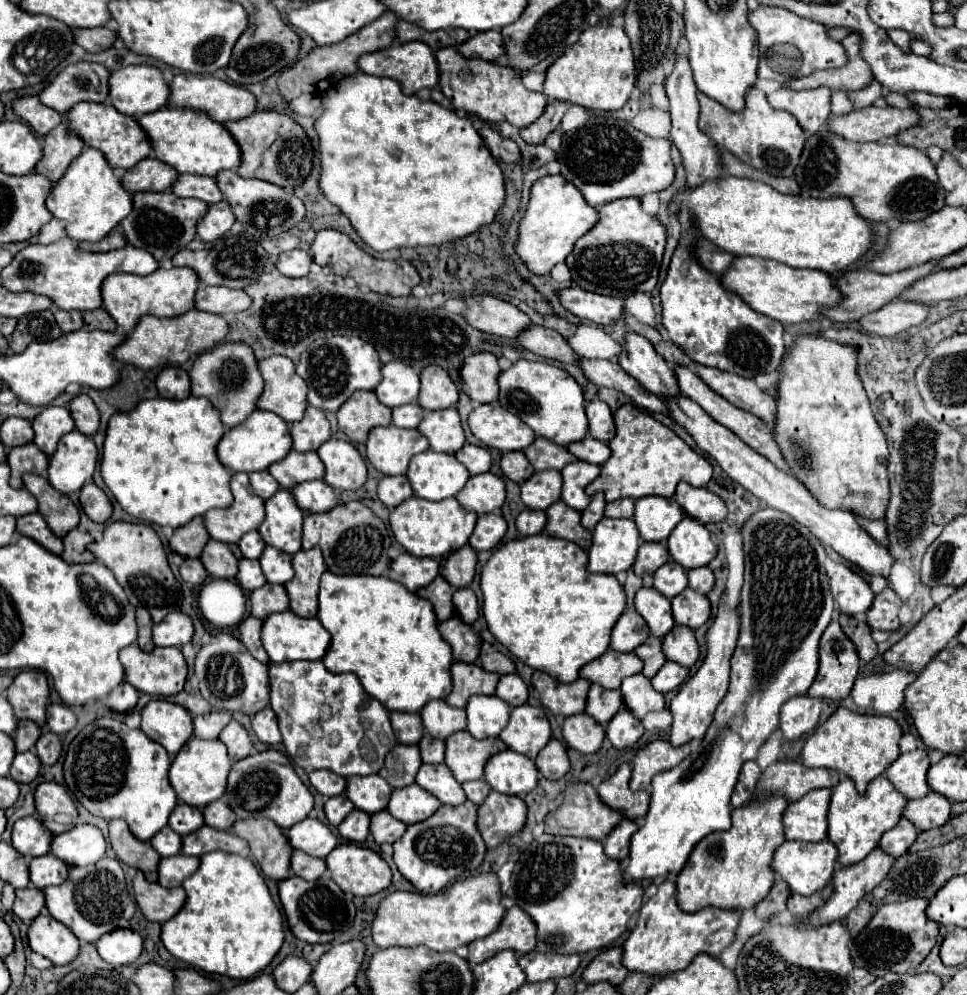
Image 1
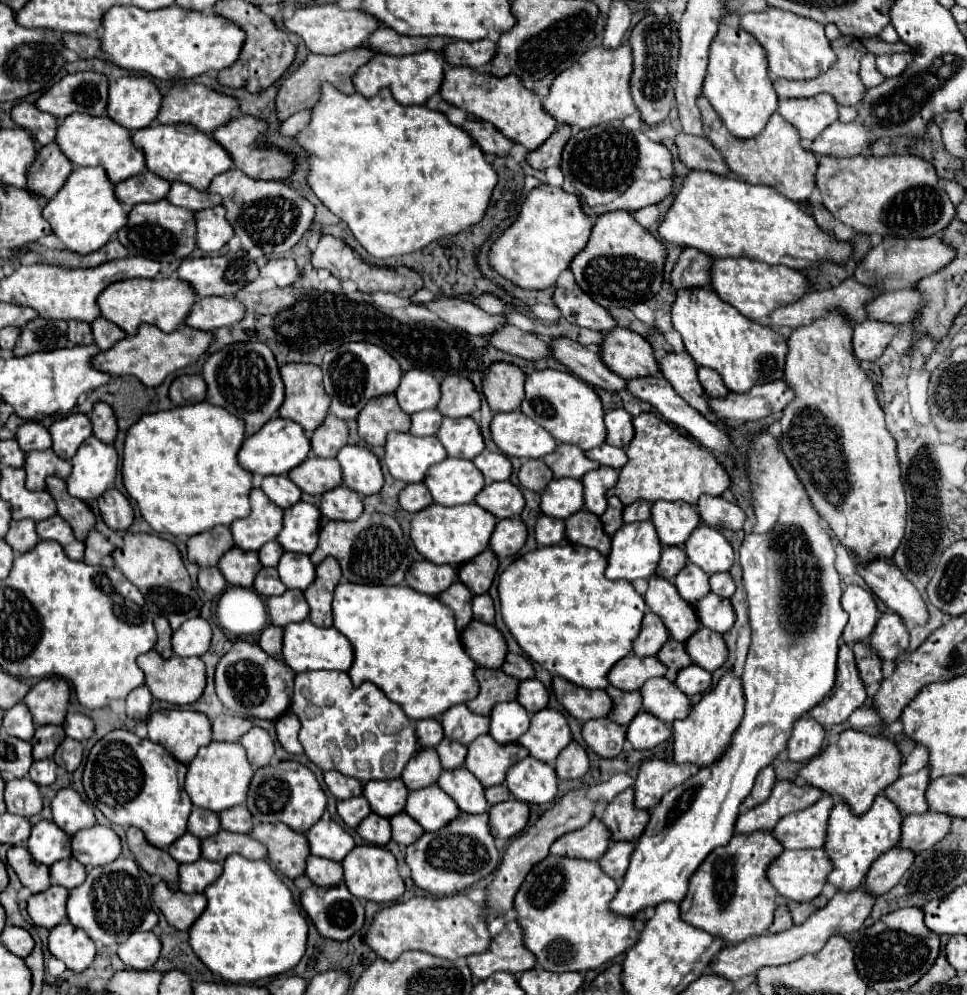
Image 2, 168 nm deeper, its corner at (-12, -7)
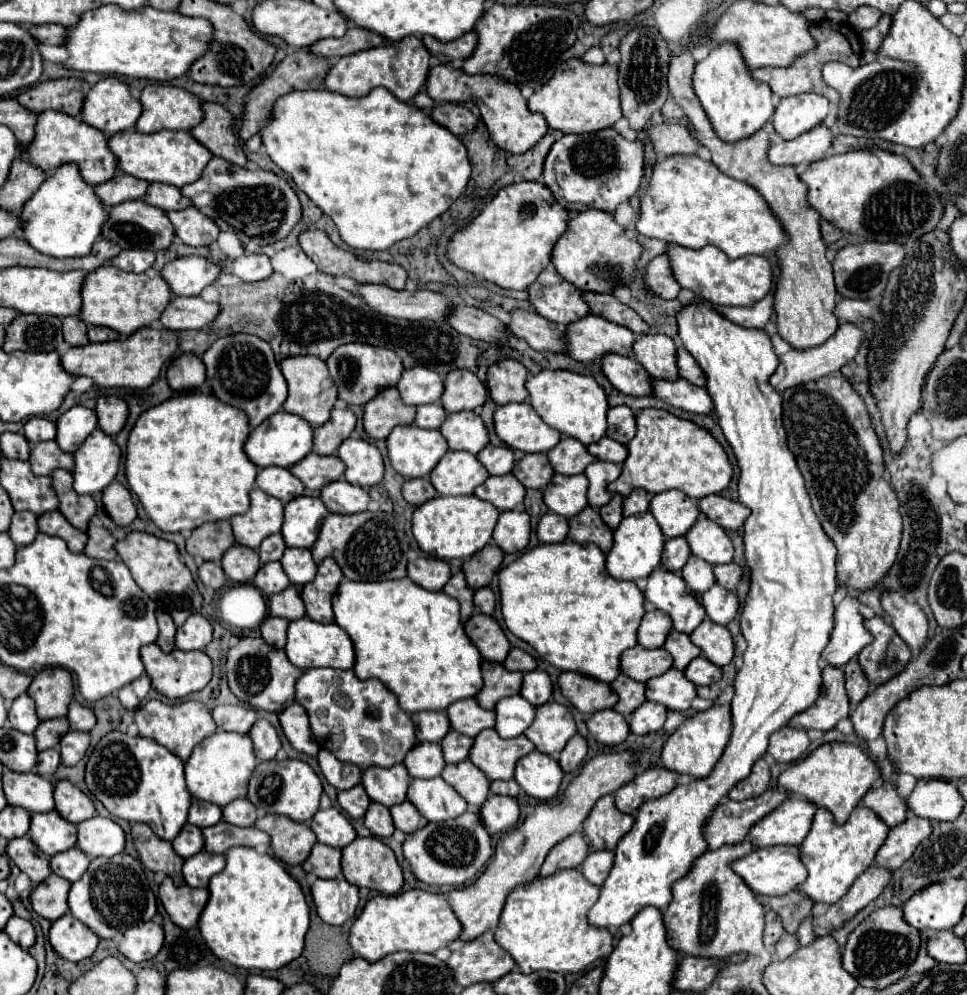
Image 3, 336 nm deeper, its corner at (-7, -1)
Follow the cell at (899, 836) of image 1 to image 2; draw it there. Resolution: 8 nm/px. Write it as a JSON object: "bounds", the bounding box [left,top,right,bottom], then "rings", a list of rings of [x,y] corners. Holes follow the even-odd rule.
{"bounds":[864,845,916,895],"rings":[[[900,845],[892,847],[884,855],[880,855],[876,859],[876,863],[872,865],[872,869],[868,871],[868,877],[864,881],[866,887],[876,895],[886,893],[908,871],[914,857],[916,857],[916,853],[912,853],[912,849],[904,849]]]}

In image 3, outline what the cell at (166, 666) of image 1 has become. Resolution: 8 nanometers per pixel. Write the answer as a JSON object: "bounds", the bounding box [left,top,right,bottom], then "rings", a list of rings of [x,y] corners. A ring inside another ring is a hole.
{"bounds":[141,643,213,699],"rings":[[[151,643],[151,645],[145,645],[141,649],[141,659],[143,659],[147,675],[151,677],[153,687],[161,695],[165,695],[167,699],[181,699],[181,697],[185,697],[189,693],[201,691],[213,677],[213,663],[203,651],[181,651],[181,649],[175,649],[171,653],[163,653],[159,649],[159,645]]]}

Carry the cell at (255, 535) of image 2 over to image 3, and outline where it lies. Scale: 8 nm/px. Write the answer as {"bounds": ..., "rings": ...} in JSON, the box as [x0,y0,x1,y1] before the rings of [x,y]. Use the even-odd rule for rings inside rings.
{"bounds":[231,489,283,549],"rings":[[[261,489],[251,491],[251,507],[243,515],[231,517],[231,527],[237,543],[257,549],[269,535],[281,531],[283,525],[283,503]]]}

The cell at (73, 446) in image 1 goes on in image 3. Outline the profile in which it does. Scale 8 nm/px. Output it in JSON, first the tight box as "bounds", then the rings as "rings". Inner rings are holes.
{"bounds":[75,427,121,495],"rings":[[[99,427],[95,431],[91,431],[91,435],[85,439],[85,443],[79,447],[79,451],[75,451],[75,491],[79,495],[93,495],[103,491],[117,475],[119,471],[119,463],[121,463],[121,449],[119,445],[113,441],[113,437],[105,435]]]}

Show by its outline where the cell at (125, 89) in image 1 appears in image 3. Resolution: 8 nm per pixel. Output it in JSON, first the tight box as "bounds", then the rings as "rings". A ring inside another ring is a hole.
{"bounds":[81,77,141,135],"rings":[[[105,77],[89,89],[83,99],[81,111],[83,123],[103,131],[105,135],[115,135],[135,125],[141,107],[139,99],[131,97],[125,83]]]}

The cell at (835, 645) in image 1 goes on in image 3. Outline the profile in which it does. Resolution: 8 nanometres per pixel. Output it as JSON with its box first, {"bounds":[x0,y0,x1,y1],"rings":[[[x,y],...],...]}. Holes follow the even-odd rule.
{"bounds":[789,667,849,731],"rings":[[[823,667],[823,685],[821,693],[813,707],[807,711],[795,715],[789,725],[801,727],[805,731],[817,729],[817,731],[829,731],[837,725],[837,721],[849,717],[849,703],[847,693],[843,691],[843,671],[835,671],[835,667]]]}

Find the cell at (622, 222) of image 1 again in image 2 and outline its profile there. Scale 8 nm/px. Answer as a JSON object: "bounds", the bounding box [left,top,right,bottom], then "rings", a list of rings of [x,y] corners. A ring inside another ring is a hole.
{"bounds":[570,211,666,307],"rings":[[[612,211],[598,215],[588,245],[574,257],[570,271],[584,293],[600,305],[634,307],[636,303],[650,301],[662,287],[666,247],[650,231],[638,225],[630,211]]]}

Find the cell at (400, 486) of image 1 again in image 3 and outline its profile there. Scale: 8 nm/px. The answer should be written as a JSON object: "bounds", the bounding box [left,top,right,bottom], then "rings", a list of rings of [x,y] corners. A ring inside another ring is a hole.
{"bounds":[403,479,437,507],"rings":[[[407,479],[403,483],[403,497],[405,501],[409,501],[411,505],[419,507],[423,505],[425,501],[437,497],[437,491],[435,487],[427,481],[427,479]]]}

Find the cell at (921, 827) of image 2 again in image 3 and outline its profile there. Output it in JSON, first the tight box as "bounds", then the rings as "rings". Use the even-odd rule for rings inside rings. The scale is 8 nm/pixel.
{"bounds":[875,815,931,871],"rings":[[[915,815],[907,817],[899,827],[889,829],[889,835],[881,849],[875,855],[875,865],[895,871],[905,861],[911,859],[915,847],[931,833],[931,823],[925,819],[915,819]]]}

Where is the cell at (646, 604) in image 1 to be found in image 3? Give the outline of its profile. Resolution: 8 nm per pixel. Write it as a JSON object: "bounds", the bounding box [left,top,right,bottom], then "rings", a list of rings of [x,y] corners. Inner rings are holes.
{"bounds":[645,569,705,633],"rings":[[[655,569],[647,579],[645,599],[655,607],[671,615],[673,627],[683,633],[691,633],[703,619],[705,607],[701,597],[687,591],[687,583],[679,573],[667,569]]]}

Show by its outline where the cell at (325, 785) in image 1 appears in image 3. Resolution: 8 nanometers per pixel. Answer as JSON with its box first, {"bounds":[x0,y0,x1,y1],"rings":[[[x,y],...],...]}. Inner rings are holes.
{"bounds":[317,747,361,791],"rings":[[[325,747],[319,751],[317,761],[319,761],[321,773],[325,775],[325,779],[327,779],[337,791],[351,789],[351,787],[355,787],[355,785],[361,781],[361,769],[359,769],[357,765],[339,761],[339,759],[337,759],[329,749],[325,749]]]}

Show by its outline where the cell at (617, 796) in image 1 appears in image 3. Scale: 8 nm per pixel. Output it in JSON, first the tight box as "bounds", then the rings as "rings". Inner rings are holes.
{"bounds":[583,795,633,851],"rings":[[[613,795],[601,797],[583,823],[583,835],[593,851],[615,849],[615,843],[631,829],[633,817],[617,811]]]}

